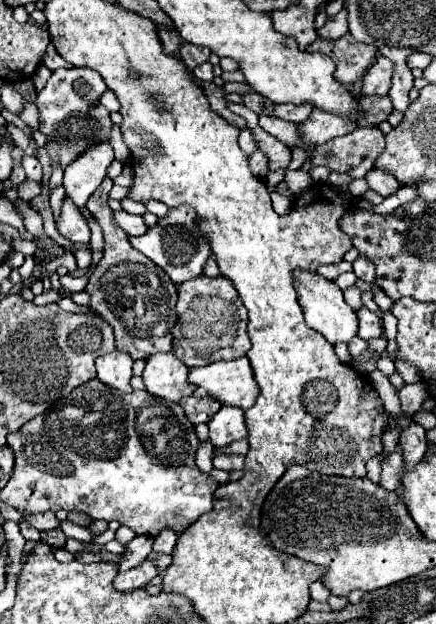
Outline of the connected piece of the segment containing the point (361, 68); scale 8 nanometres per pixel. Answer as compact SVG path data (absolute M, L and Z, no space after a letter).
M345 34L339 40L317 38L309 48L309 52L323 52L335 62L335 78L341 84L357 82L375 62L377 48L365 42L357 42L351 34Z

